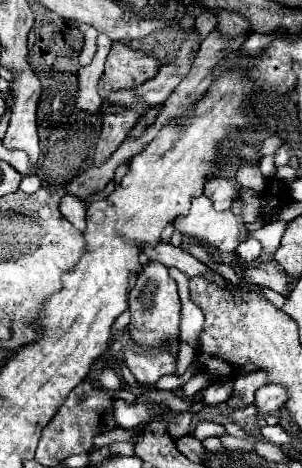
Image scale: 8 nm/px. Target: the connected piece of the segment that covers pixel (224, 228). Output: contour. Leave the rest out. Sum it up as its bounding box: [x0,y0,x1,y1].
[174,194,246,252]

